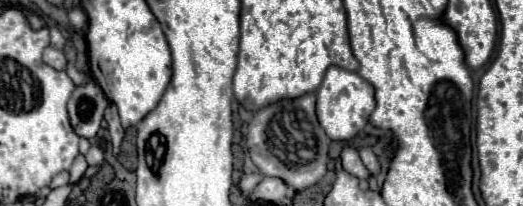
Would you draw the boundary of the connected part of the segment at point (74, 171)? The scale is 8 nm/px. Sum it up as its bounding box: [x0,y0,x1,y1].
[69,154,89,184]

